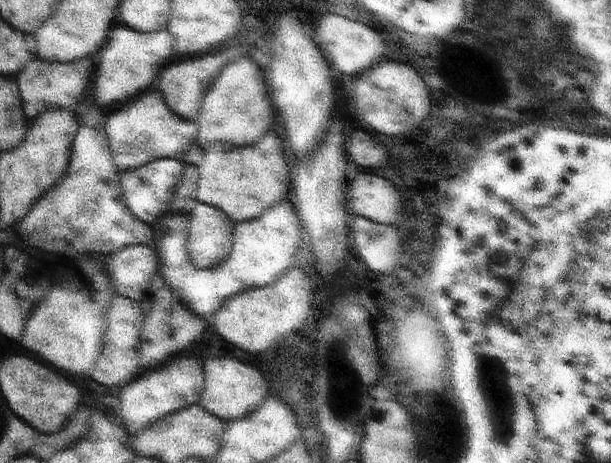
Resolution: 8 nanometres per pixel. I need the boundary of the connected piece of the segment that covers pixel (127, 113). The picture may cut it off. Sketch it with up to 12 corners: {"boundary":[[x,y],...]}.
{"boundary":[[159,91],[107,112],[120,173],[153,159],[182,161],[198,122]]}

